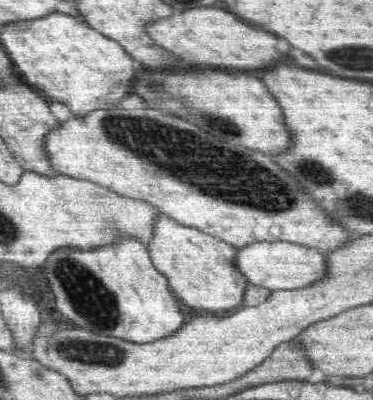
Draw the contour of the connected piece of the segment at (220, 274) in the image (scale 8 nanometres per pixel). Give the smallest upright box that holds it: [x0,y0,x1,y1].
[146,213,249,313]

